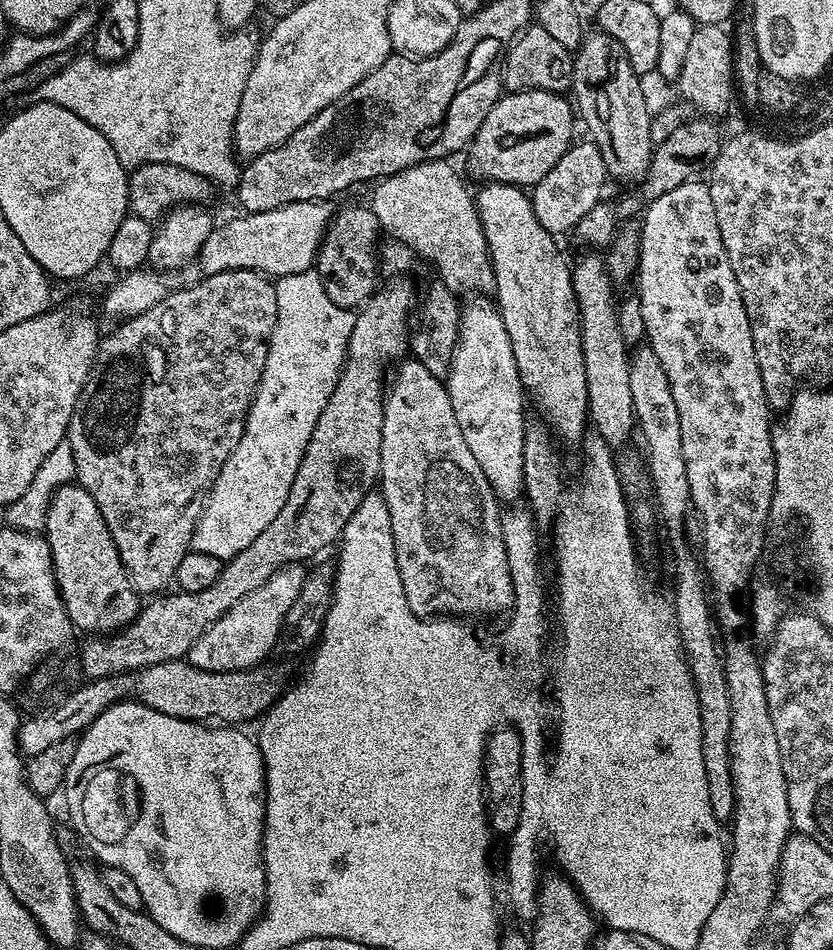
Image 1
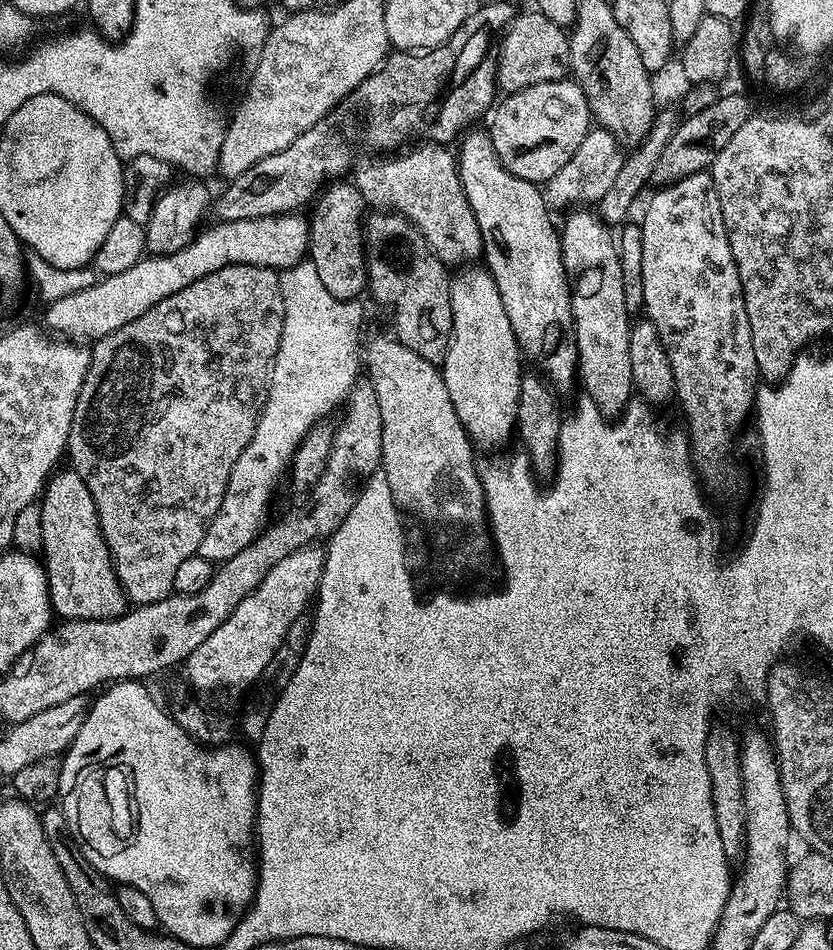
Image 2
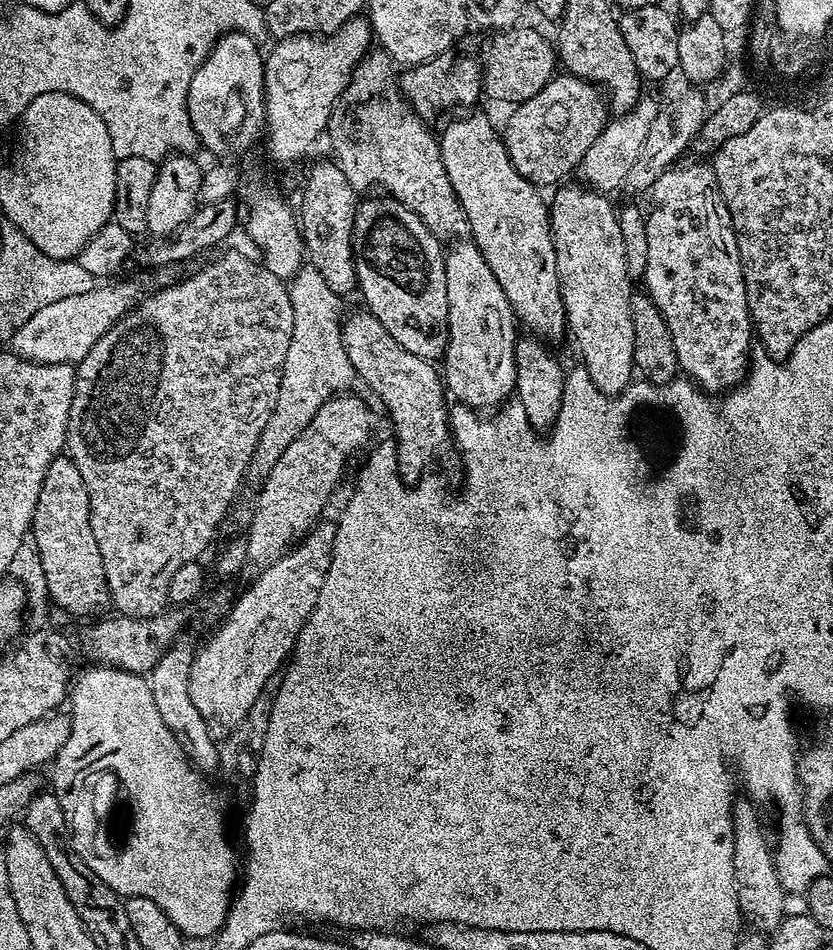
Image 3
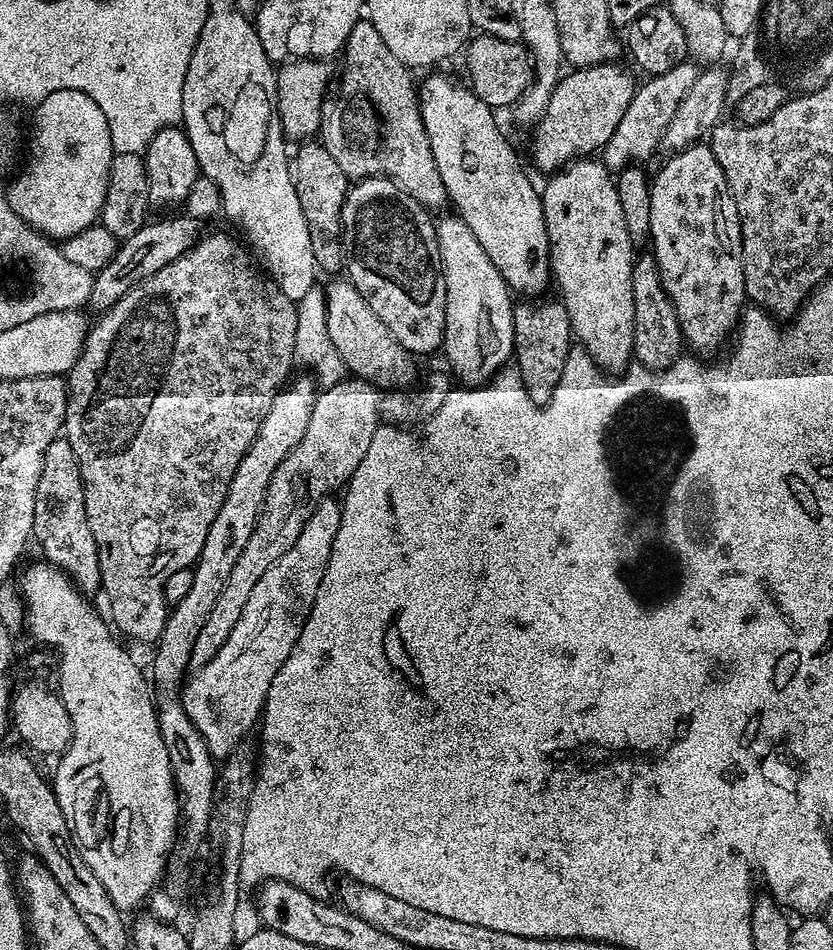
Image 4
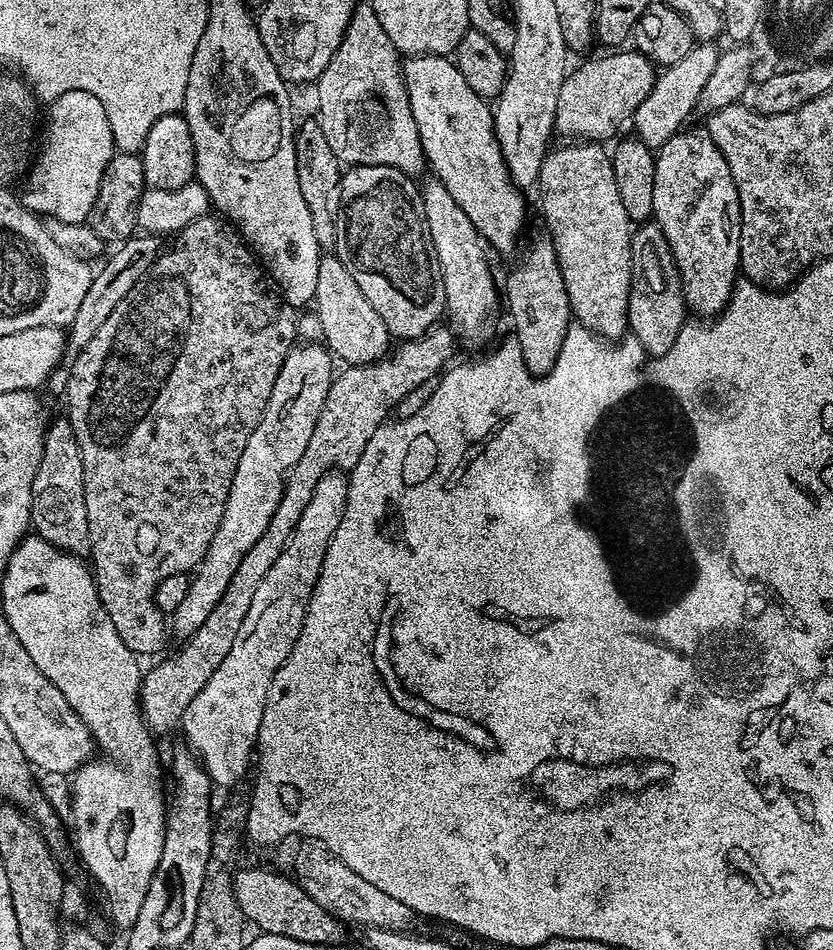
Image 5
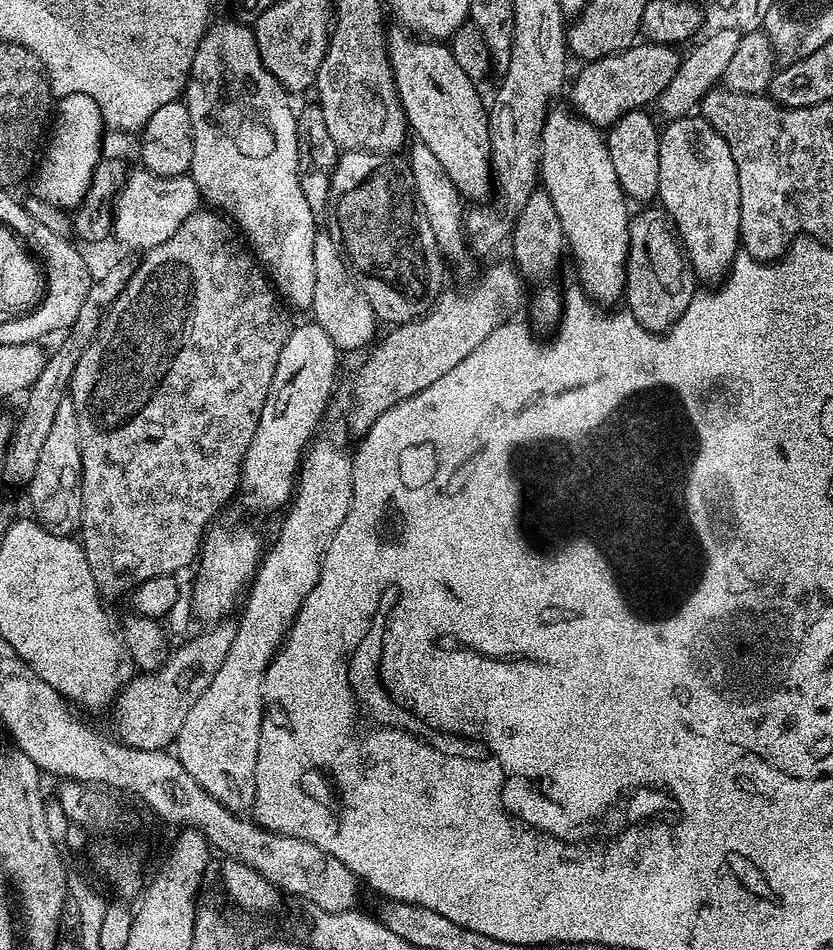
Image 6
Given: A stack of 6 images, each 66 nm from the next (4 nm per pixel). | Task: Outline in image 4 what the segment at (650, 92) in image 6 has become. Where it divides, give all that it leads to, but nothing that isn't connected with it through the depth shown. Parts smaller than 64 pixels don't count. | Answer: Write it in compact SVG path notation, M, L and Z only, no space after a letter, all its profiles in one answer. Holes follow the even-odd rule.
M616 62L599 64L561 75L548 109L531 129L532 160L544 174L559 172L577 158L591 157L595 148L602 150L610 142L638 87L638 80L620 66Z

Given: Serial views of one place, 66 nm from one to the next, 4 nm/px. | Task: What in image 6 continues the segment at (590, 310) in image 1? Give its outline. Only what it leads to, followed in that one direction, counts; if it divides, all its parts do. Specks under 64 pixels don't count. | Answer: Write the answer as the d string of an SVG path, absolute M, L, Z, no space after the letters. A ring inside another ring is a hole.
M553 107L548 113L542 130L542 154L540 155L539 183L550 194L550 202L558 214L558 222L562 224L562 234L570 260L576 263L576 276L579 287L593 304L597 306L616 306L621 303L626 286L626 266L628 265L628 247L630 246L630 201L625 196L618 182L618 174L614 174L614 162L610 162L610 150L605 133L591 124L575 111L567 107Z

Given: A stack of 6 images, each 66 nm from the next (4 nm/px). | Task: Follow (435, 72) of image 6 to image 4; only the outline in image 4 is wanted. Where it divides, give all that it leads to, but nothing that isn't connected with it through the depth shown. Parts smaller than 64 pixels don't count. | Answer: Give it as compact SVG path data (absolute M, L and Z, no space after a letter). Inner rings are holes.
M428 76L418 84L418 95L420 97L420 113L422 114L422 122L426 126L426 134L430 138L430 150L434 150L434 166L438 166L438 175L442 178L442 186L446 186L446 194L448 195L448 204L453 208L455 215L466 222L466 226L470 226L470 230L474 230L474 238L478 238L478 243L482 245L482 250L486 250L486 254L490 257L490 262L494 262L494 266L498 266L498 274L502 274L502 278L508 284L509 289L513 293L519 294L524 298L536 298L550 288L550 281L553 279L552 265L548 263L548 235L546 234L546 218L544 217L544 201L538 188L532 185L530 177L524 173L524 168L520 165L520 156L512 149L510 141L504 137L504 132L500 129L500 124L496 121L497 113L490 106L486 106L486 102L482 102L482 98L478 98L473 94L472 89L467 83L451 80L448 76Z

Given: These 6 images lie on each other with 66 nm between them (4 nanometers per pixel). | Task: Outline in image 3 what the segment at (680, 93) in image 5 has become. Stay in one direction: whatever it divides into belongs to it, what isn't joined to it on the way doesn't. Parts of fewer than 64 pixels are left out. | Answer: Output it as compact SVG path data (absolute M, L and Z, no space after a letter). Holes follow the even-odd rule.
M646 94L630 111L613 117L604 127L603 133L598 136L597 141L583 155L582 162L579 163L576 171L577 179L583 185L605 194L612 193L611 191L616 188L618 190L623 185L630 166L641 153L642 143L650 132L650 125L657 117L659 107L659 101L656 102Z

